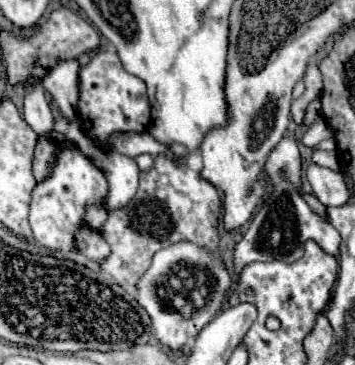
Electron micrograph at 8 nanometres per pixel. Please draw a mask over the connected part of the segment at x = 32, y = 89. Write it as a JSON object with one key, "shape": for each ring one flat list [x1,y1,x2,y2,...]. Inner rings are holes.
{"shape":[[31,79,29,83,25,83,25,107,23,107,23,115,27,125,37,133,49,133,53,129,53,113,49,107,49,101,43,93,41,81]]}

